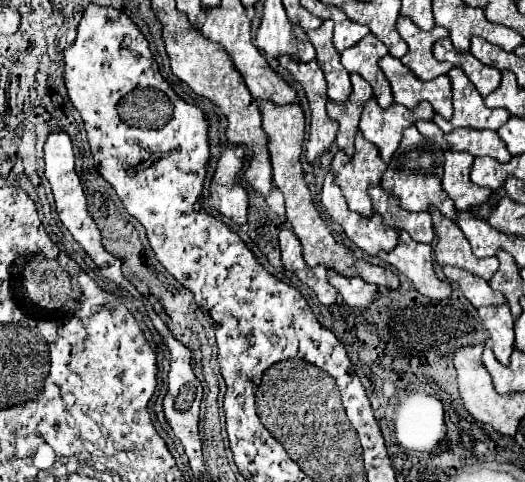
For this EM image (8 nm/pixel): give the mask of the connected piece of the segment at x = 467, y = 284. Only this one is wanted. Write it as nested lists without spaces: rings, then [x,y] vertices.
[[[445,266],[443,268],[443,274],[447,276],[449,282],[457,282],[465,294],[465,298],[475,306],[475,308],[481,308],[481,306],[501,306],[505,304],[505,296],[501,296],[499,292],[495,292],[487,280],[481,280],[465,270],[459,270],[459,268],[453,268],[453,266]]]

